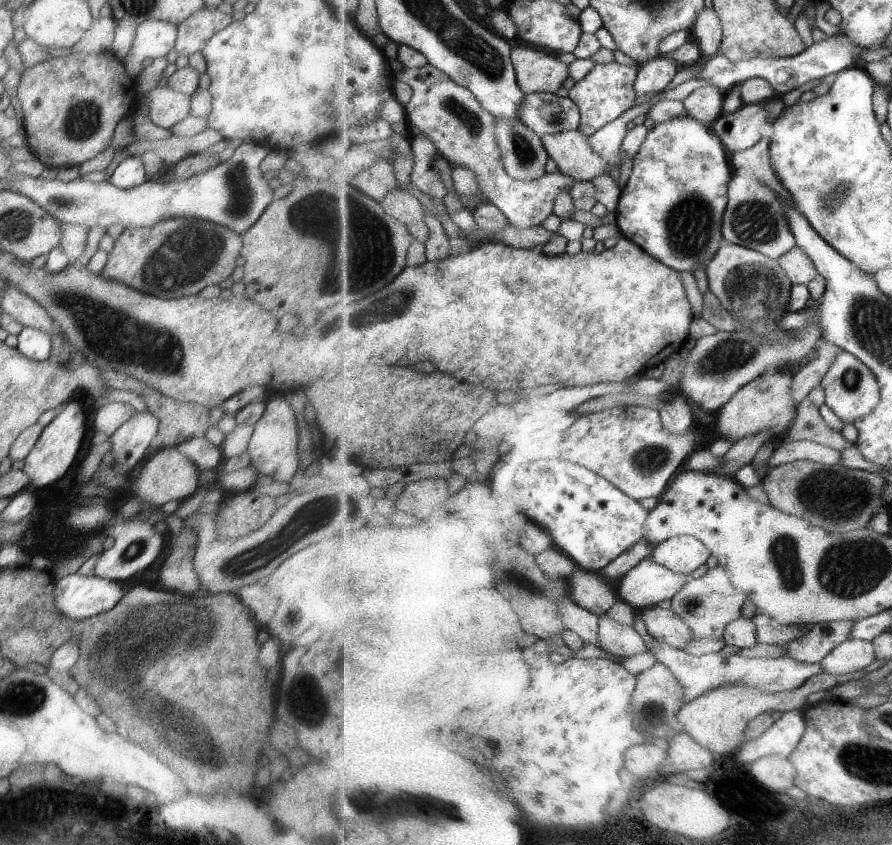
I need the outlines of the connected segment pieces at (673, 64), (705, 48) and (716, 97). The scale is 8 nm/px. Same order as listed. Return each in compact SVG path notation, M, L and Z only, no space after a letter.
M663 56L641 65L639 79L636 81L638 96L664 92L664 87L676 78L681 67L676 60L666 60Z
M704 8L699 20L692 29L693 39L699 43L705 60L722 54L725 28L718 10Z
M704 86L697 88L685 100L688 112L702 124L713 127L715 122L724 114L724 102L726 93L715 86Z

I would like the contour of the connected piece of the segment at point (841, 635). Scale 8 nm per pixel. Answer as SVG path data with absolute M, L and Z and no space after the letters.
M860 620L815 624L802 638L786 644L786 657L800 662L824 662L836 648L851 639L854 626L858 622Z

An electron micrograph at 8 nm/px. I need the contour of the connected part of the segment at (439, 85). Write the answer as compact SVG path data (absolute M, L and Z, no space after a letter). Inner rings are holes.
M428 63L424 68L411 69L404 68L397 73L395 78L406 84L410 84L414 88L415 93L410 104L405 106L405 112L410 121L410 136L418 134L426 134L428 138L432 138L432 142L438 146L439 154L443 155L452 166L462 165L472 168L478 174L478 180L481 192L486 198L497 204L506 214L512 224L516 224L518 228L536 228L543 226L547 218L555 214L556 200L558 196L568 190L572 194L574 186L580 180L576 180L574 176L566 174L564 170L558 169L554 173L546 173L542 178L532 181L517 181L510 176L504 164L504 156L502 156L502 148L496 136L496 115L488 112L475 92L471 88L458 84L450 74L446 74L440 68L432 66Z

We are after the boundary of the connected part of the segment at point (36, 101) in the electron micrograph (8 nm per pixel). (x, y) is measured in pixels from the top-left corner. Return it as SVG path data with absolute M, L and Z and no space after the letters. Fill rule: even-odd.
M111 52L86 54L71 53L68 56L48 58L42 64L21 70L17 97L24 111L23 126L28 145L46 167L80 166L86 160L98 156L111 143L116 125L122 118L129 118L137 107L136 81L126 72L123 61Z

